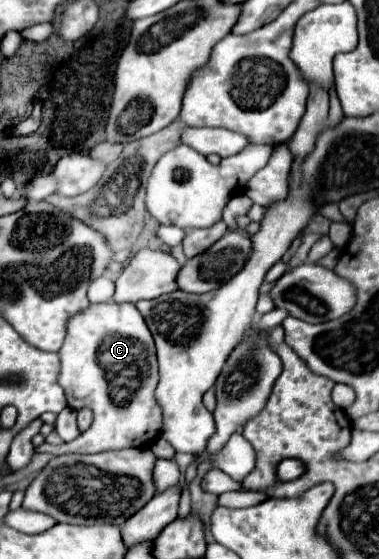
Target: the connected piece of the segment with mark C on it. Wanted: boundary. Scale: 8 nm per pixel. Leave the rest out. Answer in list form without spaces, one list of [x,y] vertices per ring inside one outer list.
[[[100,303],[90,305],[84,313],[78,313],[68,323],[68,335],[64,339],[60,355],[60,375],[58,381],[66,393],[68,407],[82,409],[88,407],[94,413],[94,421],[86,433],[76,437],[66,445],[42,445],[36,451],[46,451],[54,457],[68,455],[68,453],[102,453],[126,447],[142,447],[152,445],[162,429],[162,409],[154,397],[154,389],[158,385],[158,361],[156,361],[156,347],[150,329],[146,327],[140,311],[132,303]]]

